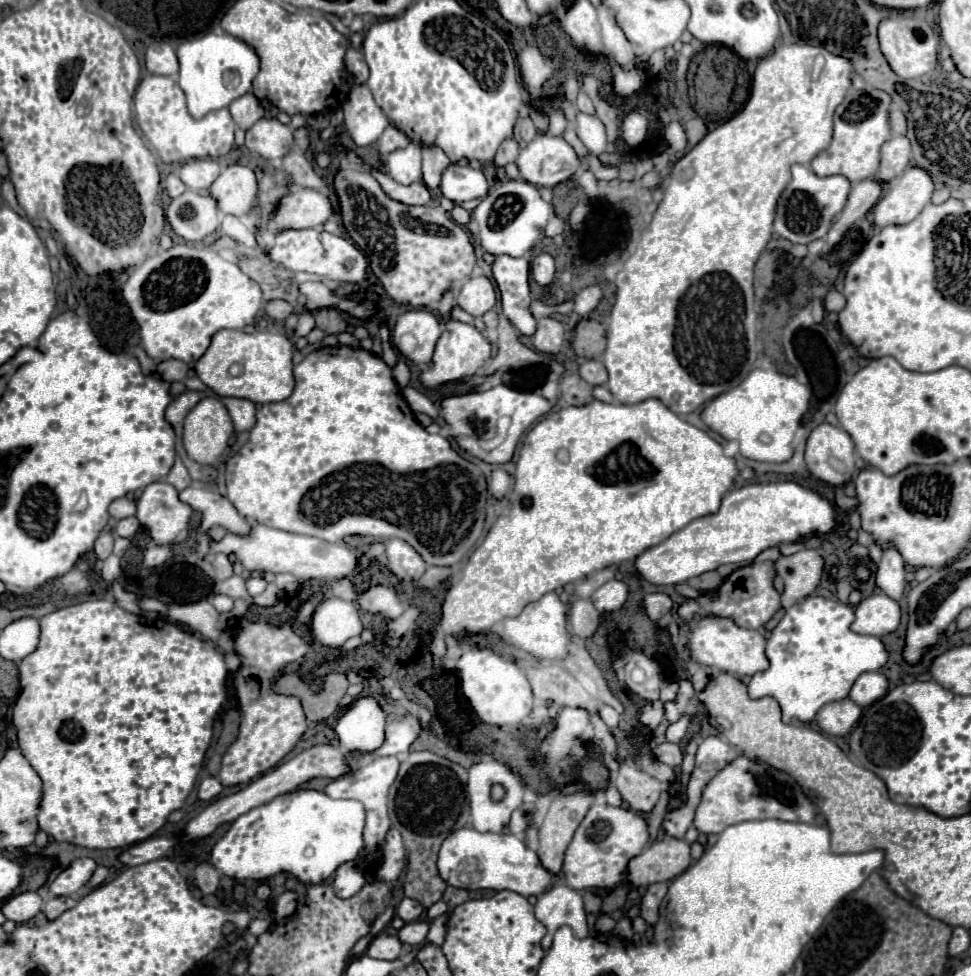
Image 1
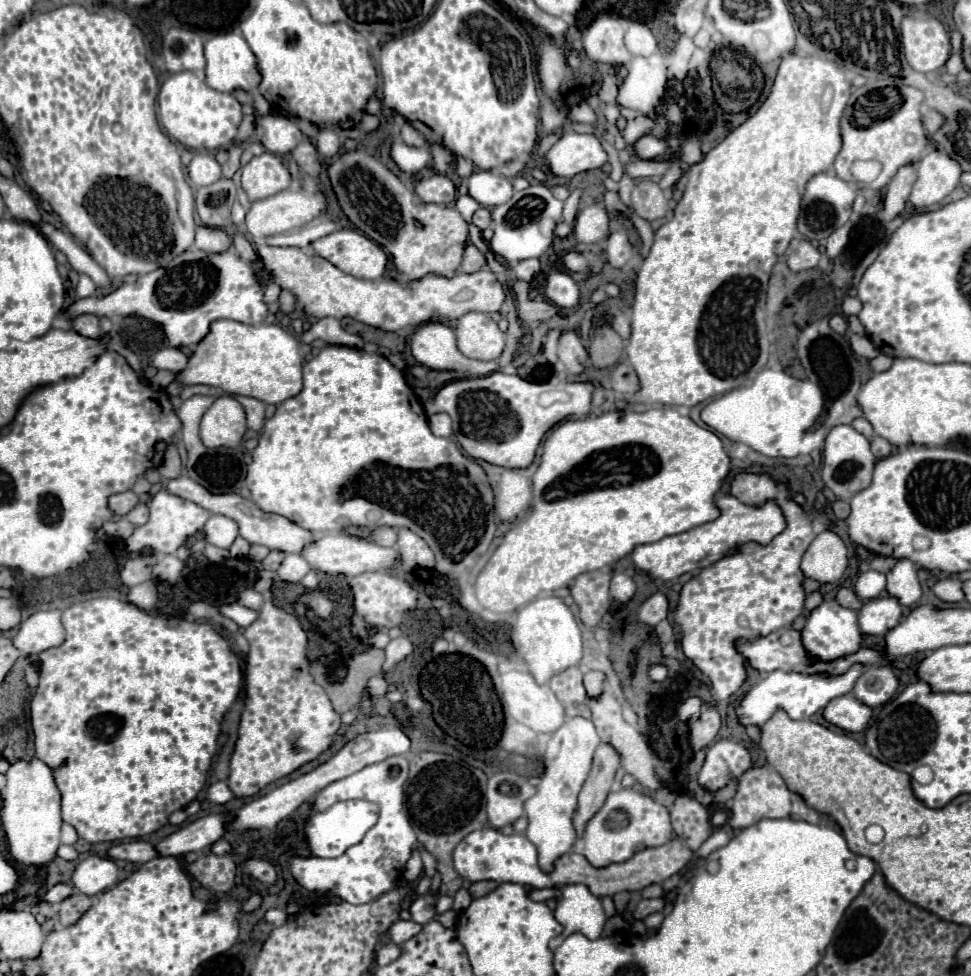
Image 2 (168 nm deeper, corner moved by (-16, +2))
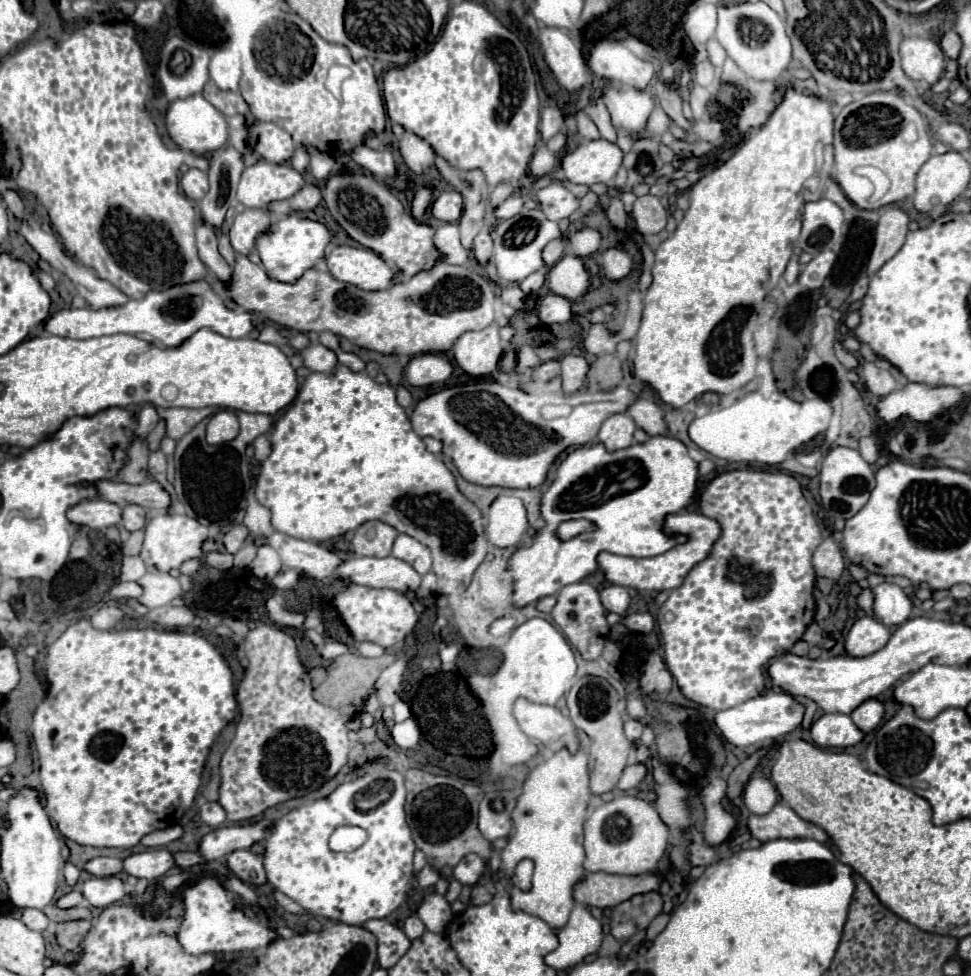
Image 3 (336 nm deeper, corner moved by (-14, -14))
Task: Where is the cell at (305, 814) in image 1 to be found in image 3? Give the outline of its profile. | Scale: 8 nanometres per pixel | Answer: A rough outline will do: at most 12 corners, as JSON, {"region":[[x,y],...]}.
{"region":[[338,826],[328,846],[332,852],[352,852],[368,834],[358,826]]}

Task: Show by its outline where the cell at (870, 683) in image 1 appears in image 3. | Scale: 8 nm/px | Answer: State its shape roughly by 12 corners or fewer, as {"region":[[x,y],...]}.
{"region":[[868,698],[850,716],[862,732],[870,732],[884,716],[884,704]]}

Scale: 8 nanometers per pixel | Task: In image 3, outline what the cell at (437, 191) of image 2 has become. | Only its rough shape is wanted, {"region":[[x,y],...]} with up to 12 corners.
{"region":[[444,190],[430,204],[436,220],[456,222],[462,214],[462,196]]}

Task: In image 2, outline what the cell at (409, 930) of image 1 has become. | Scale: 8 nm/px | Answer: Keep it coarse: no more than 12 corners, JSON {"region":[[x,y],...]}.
{"region":[[396,920],[388,934],[394,944],[404,944],[420,932],[412,920]]}

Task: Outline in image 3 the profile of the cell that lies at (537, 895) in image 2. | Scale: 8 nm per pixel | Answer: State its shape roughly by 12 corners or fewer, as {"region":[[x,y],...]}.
{"region":[[558,750],[524,782],[508,876],[512,908],[566,924],[582,868],[588,754]]}

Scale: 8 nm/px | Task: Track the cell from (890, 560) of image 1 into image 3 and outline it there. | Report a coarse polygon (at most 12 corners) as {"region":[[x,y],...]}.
{"region":[[896,584],[874,592],[874,614],[886,626],[900,626],[912,600]]}

